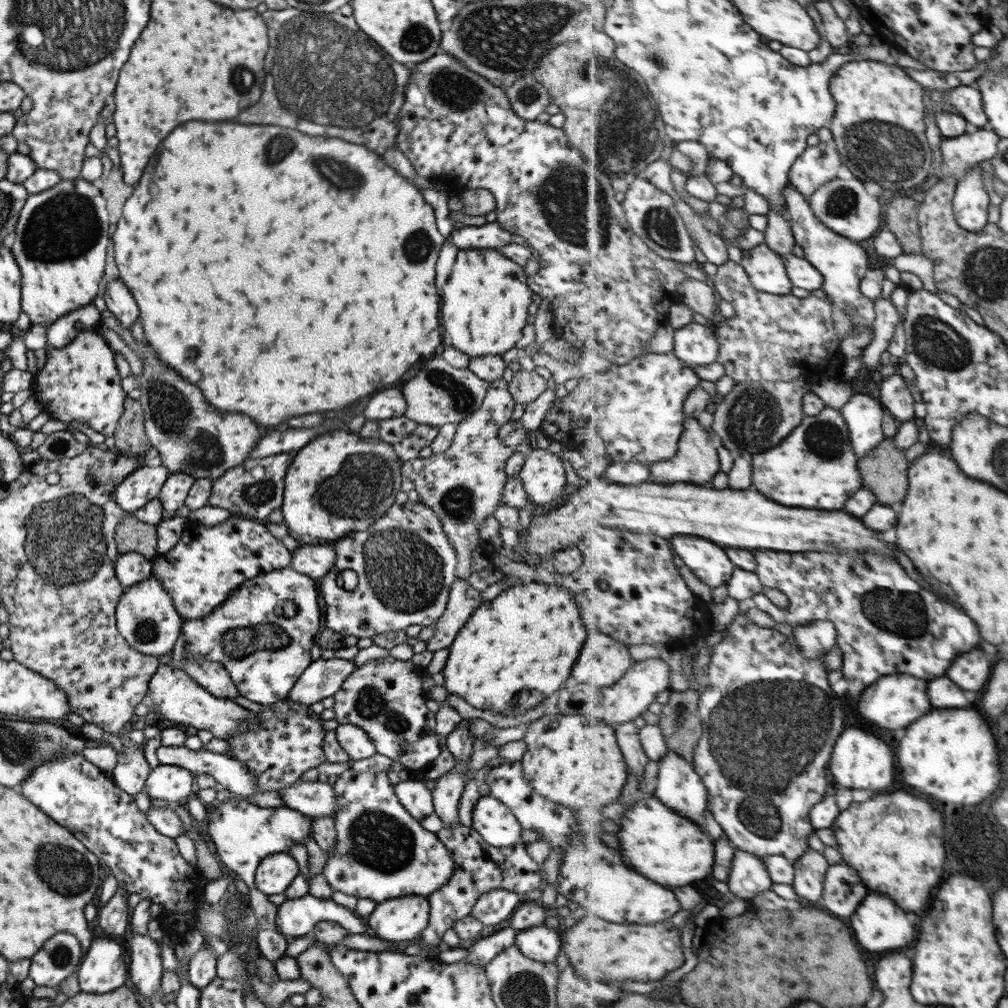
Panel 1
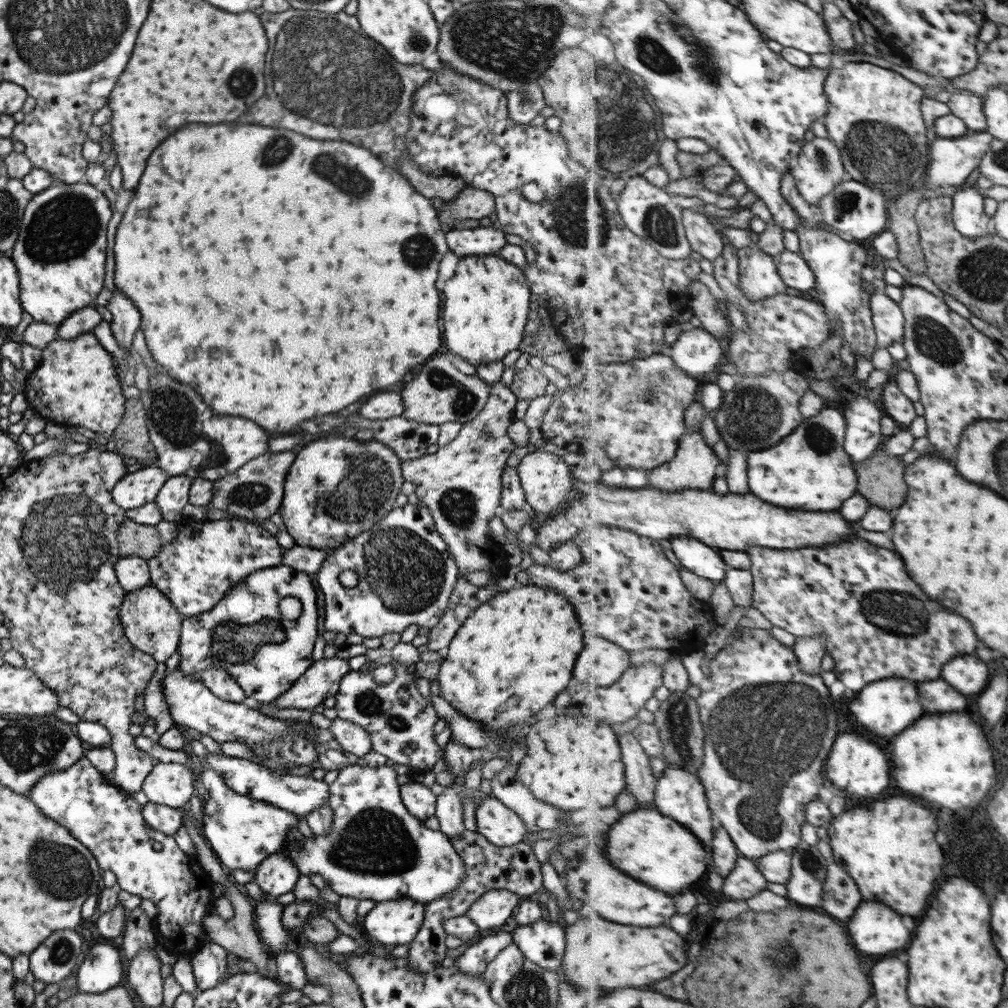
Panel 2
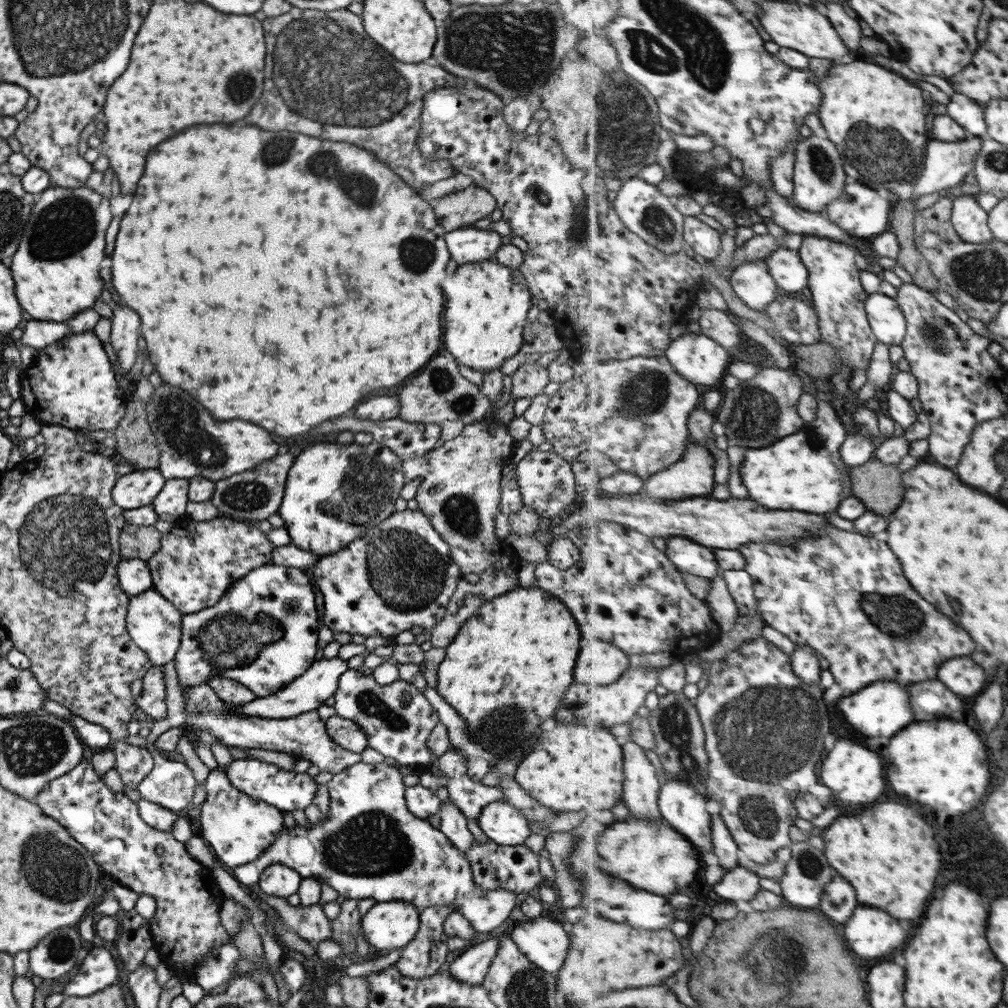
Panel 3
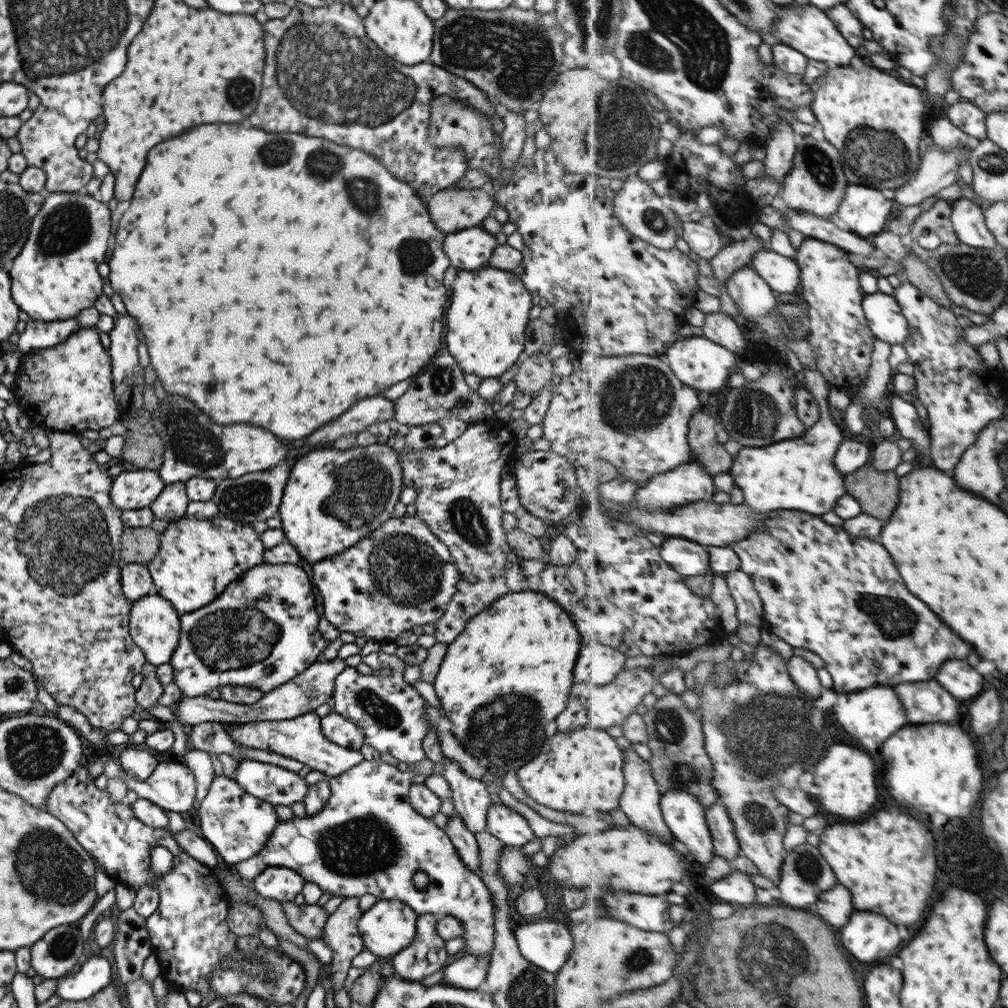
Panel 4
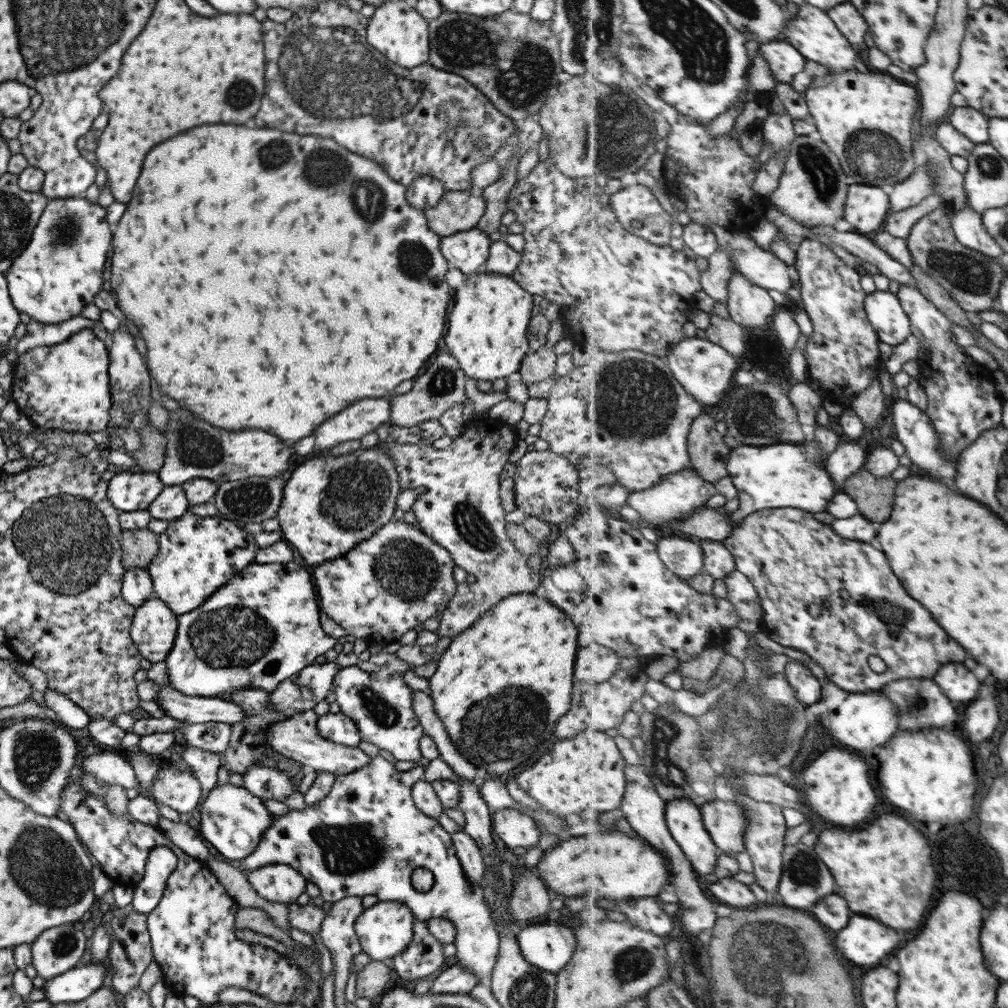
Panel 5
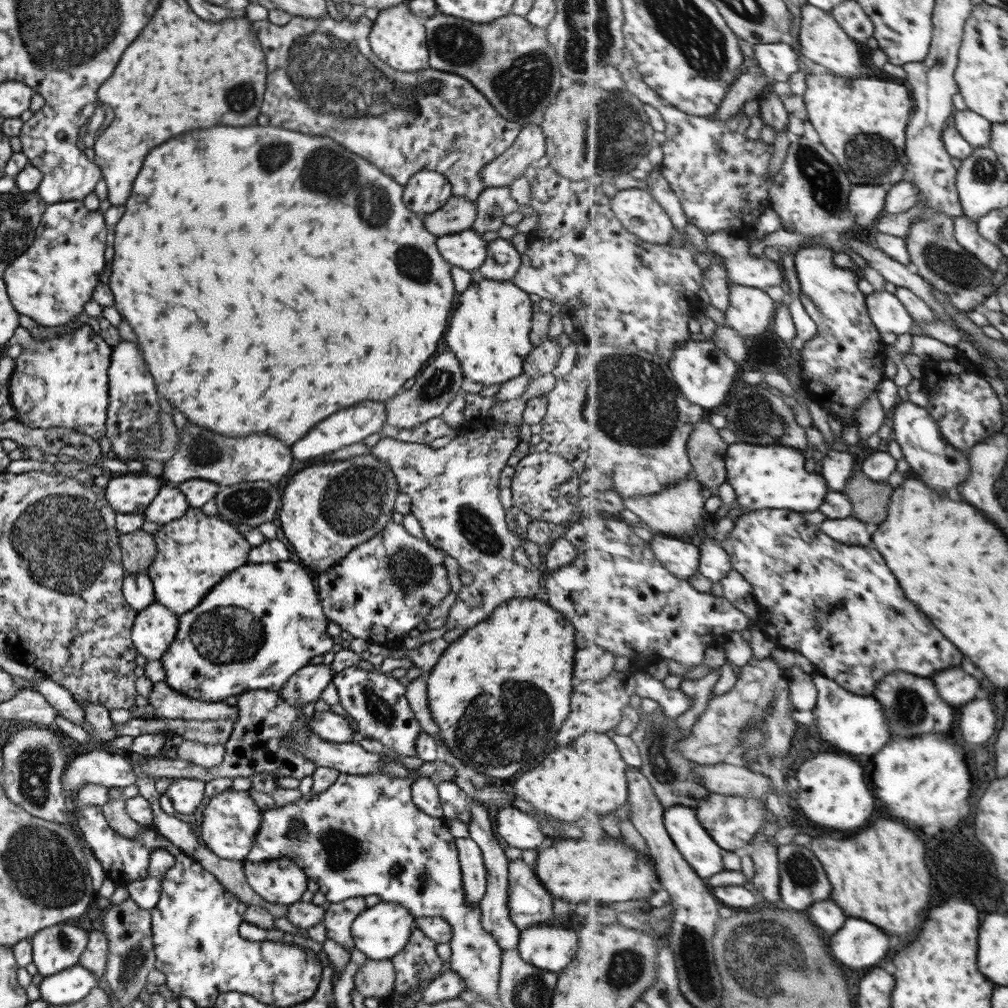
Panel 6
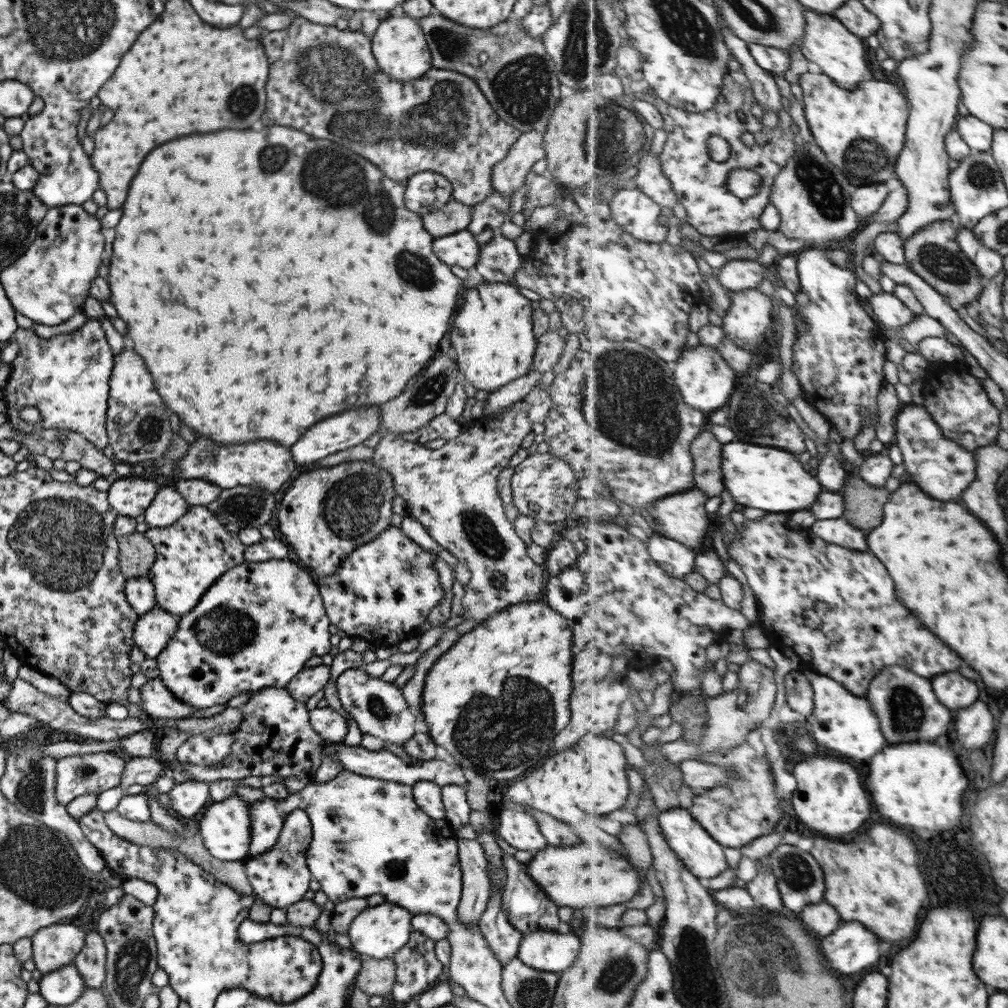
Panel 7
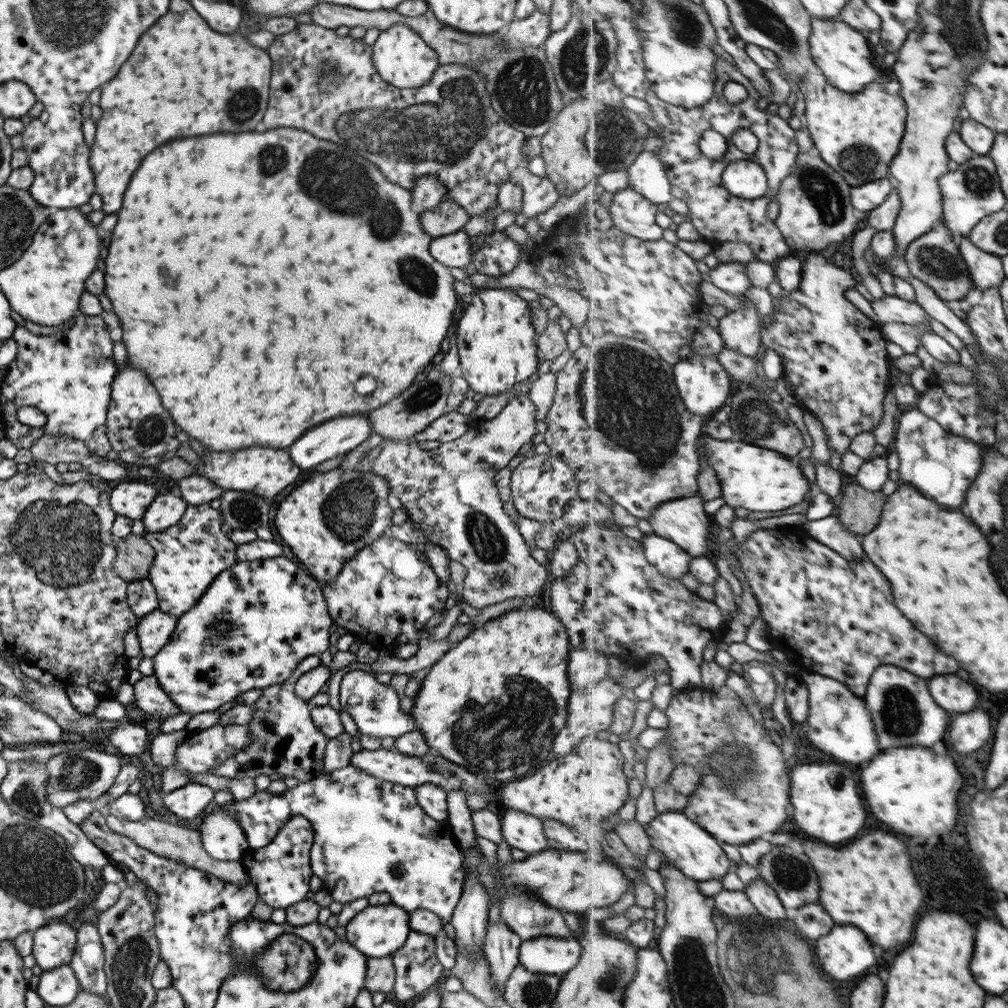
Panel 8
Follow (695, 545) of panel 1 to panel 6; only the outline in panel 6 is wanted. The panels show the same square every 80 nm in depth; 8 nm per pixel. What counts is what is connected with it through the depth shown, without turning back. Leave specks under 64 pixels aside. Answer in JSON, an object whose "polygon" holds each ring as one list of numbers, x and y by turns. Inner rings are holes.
{"polygon":[[654,534,651,546,654,548,655,558,675,576,685,580,700,572,701,548,689,541]]}

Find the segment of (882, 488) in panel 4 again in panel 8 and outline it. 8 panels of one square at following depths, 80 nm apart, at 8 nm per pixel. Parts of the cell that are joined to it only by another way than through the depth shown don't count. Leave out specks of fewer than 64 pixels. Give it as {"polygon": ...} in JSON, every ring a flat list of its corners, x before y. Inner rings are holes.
{"polygon":[[848,479,838,498,837,517,841,524,863,538,877,528,887,496,883,492,869,492,855,479]]}

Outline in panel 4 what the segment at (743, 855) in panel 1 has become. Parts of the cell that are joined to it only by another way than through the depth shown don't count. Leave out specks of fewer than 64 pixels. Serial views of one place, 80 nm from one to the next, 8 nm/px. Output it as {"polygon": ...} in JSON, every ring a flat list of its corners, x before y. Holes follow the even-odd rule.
{"polygon":[[739,870,713,883,710,890,723,901,738,906,754,906,758,895,758,886,752,881,752,875]]}

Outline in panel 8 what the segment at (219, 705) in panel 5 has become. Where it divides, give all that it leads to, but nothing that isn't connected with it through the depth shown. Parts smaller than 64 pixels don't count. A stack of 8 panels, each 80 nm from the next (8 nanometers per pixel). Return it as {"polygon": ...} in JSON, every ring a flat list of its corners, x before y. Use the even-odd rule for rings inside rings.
{"polygon":[[153,675,142,676,133,684,133,690,136,708,149,716,175,716,180,713,180,708,171,702]]}

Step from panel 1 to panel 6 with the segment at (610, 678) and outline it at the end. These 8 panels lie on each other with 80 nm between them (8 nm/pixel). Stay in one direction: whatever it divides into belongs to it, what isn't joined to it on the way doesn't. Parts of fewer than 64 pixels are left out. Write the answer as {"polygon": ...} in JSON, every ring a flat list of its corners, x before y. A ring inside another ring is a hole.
{"polygon":[[603,647,576,649,573,659,573,682,602,681,617,670,617,656]]}

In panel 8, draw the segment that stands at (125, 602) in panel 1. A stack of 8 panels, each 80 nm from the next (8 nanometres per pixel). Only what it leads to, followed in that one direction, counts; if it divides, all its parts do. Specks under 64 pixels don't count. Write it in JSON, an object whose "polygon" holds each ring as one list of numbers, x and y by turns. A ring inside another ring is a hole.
{"polygon":[[158,608,137,619,135,633,142,656,151,658,157,654,171,637,176,619]]}

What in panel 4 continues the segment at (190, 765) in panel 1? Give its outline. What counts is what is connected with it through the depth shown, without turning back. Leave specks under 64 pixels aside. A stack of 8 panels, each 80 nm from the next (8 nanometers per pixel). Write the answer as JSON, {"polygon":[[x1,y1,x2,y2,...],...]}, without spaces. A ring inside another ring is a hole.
{"polygon":[[248,759,237,765,233,780,247,794,263,802,288,807,294,802,303,802,308,789,307,782,297,773]]}

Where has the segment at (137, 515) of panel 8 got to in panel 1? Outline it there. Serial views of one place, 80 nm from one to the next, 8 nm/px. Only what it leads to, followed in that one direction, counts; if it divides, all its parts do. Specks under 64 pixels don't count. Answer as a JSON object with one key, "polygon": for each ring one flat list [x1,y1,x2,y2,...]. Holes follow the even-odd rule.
{"polygon":[[157,461,139,466,114,488,113,500,121,511,133,513,149,500,158,498,160,488,169,475,167,468]]}

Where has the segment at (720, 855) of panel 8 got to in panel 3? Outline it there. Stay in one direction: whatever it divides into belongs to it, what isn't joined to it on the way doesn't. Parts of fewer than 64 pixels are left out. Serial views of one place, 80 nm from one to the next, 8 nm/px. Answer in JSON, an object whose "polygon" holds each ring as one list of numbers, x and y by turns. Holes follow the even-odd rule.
{"polygon":[[681,780,662,784,659,806,662,818,690,840,700,852,714,850,712,818,707,810,708,797,694,785]]}

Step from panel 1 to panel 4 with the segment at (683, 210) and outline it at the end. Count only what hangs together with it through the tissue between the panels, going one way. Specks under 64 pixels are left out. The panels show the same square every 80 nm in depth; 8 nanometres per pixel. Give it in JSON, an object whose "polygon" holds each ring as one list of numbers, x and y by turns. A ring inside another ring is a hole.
{"polygon":[[685,219,682,228,681,237,688,243,691,250,709,262,724,248,722,234,715,226]]}

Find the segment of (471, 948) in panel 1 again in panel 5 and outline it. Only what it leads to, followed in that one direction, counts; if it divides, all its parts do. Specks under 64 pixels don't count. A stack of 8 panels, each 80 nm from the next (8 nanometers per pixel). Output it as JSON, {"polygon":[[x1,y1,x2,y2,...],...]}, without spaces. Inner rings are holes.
{"polygon":[[459,963,441,969,431,977,431,987,427,994,466,994,477,985,477,980,467,968]]}

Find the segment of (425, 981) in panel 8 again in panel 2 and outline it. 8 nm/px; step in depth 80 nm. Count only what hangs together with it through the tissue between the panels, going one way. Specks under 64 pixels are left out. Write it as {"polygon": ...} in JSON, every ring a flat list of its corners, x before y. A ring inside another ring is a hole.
{"polygon":[[463,829,458,837,449,839,456,855,463,863,464,873,457,886,439,898,430,900,424,905,423,920,415,938,408,943,406,961,411,972,429,972,432,968,439,967,447,950,444,938,444,920,463,916,477,899,489,896,495,889,503,889,519,896,534,898,540,891,541,873,540,863,535,859,528,841,521,841,513,846,495,846,485,840,477,831]]}

